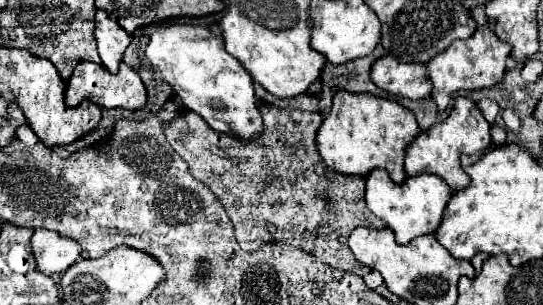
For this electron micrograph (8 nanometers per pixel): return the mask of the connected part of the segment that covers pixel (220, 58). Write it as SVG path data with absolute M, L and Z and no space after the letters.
M162 20L150 34L146 58L170 84L174 94L182 98L184 106L202 116L210 128L240 138L254 138L260 134L262 116L256 106L252 78L242 64L224 50L220 34L212 34L198 24Z

